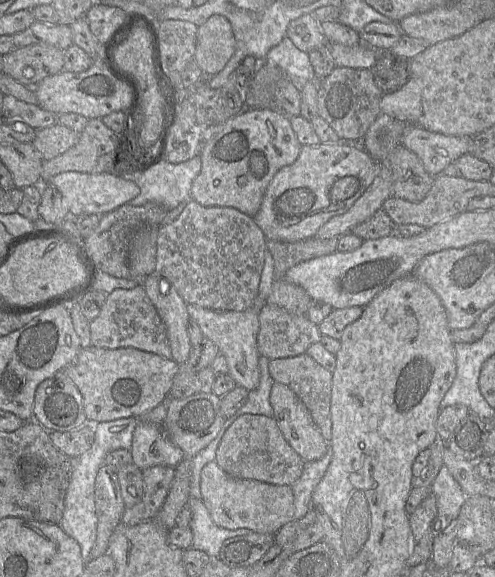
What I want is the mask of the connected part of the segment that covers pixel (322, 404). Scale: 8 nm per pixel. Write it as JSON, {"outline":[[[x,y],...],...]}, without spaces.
{"outline":[[[306,352],[294,357],[271,359],[269,373],[275,382],[288,386],[305,404],[324,439],[332,439],[331,395],[333,373]]]}

